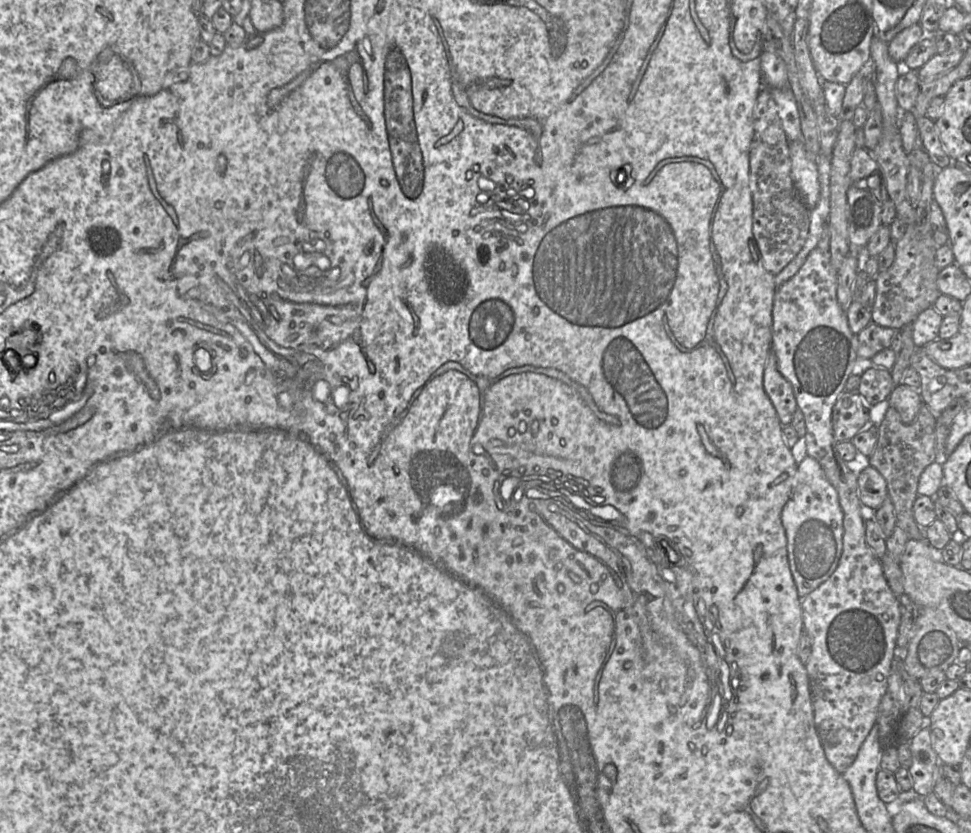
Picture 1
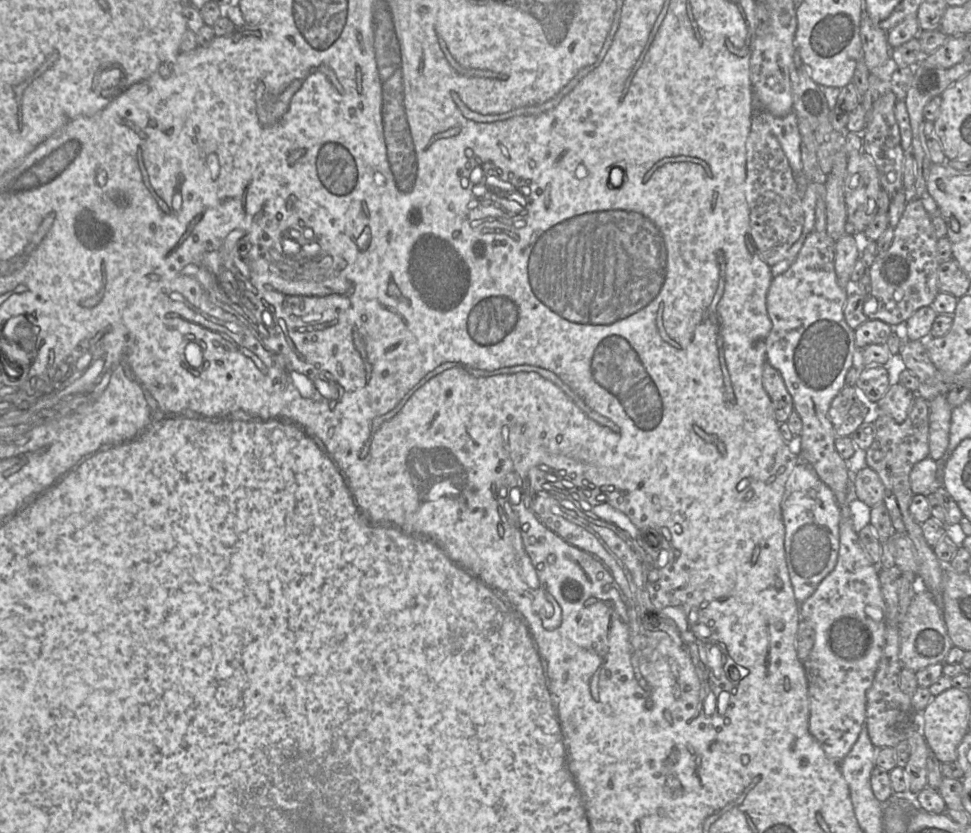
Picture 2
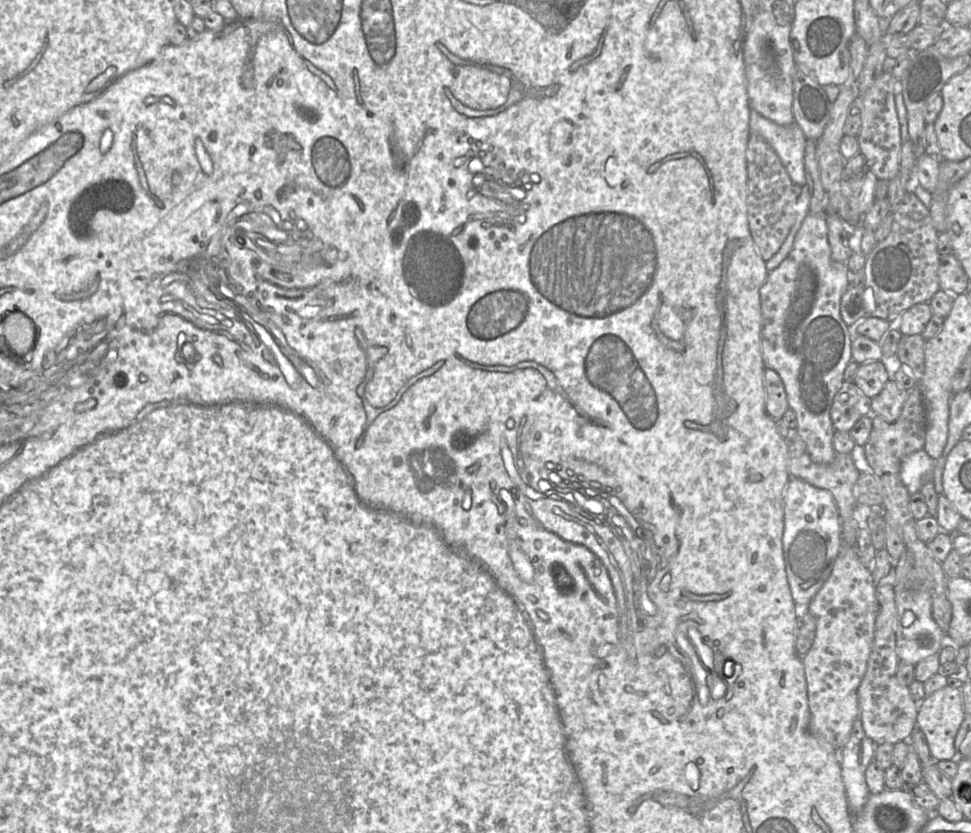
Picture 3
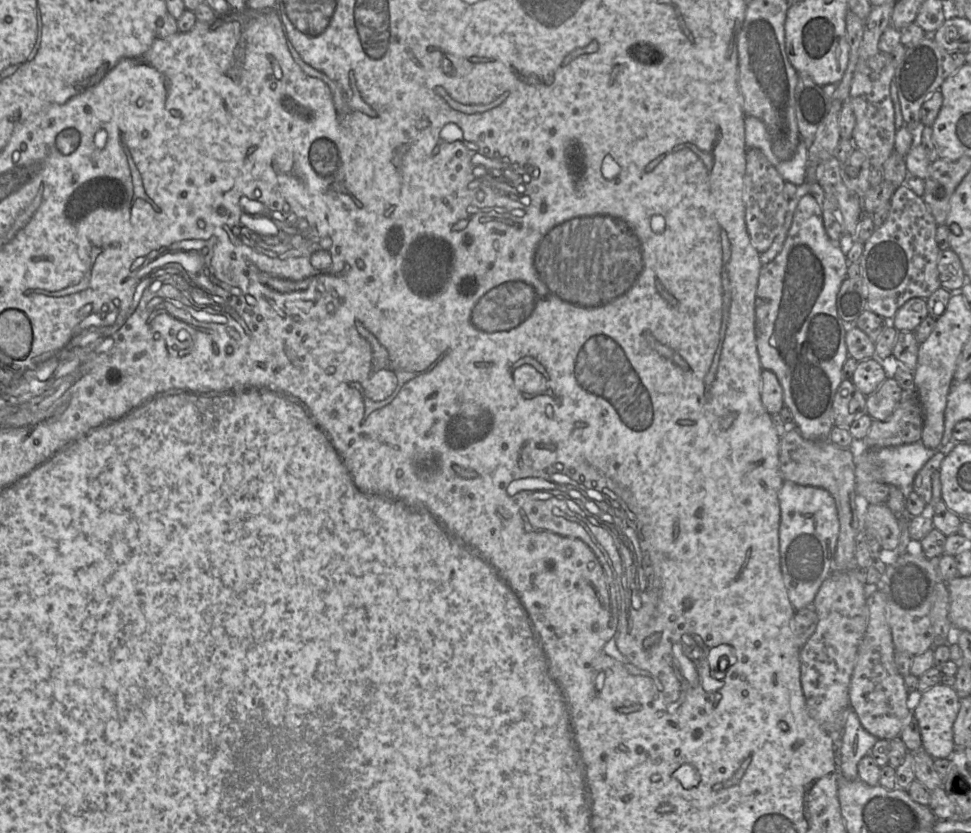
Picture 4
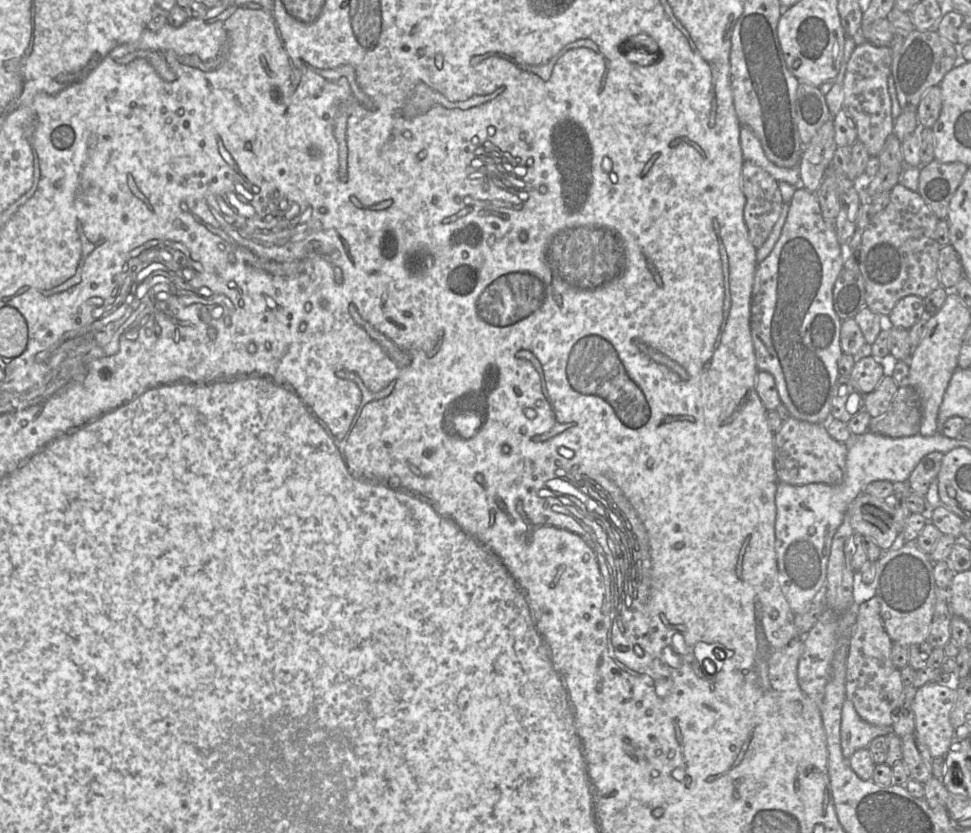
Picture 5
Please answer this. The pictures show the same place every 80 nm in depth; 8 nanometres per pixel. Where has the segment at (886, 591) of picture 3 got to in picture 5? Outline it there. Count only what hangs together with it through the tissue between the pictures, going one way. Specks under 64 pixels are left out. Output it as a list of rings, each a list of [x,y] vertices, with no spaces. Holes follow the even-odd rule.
[[[874,596],[857,605],[846,663],[846,698],[853,703],[863,720],[877,726],[892,726],[904,688],[900,670],[891,658],[892,644],[883,625],[878,598]]]

